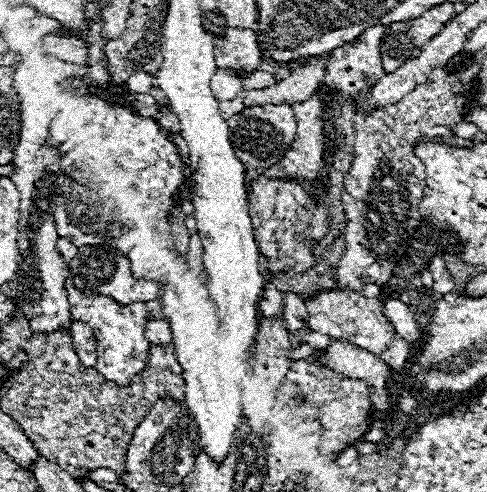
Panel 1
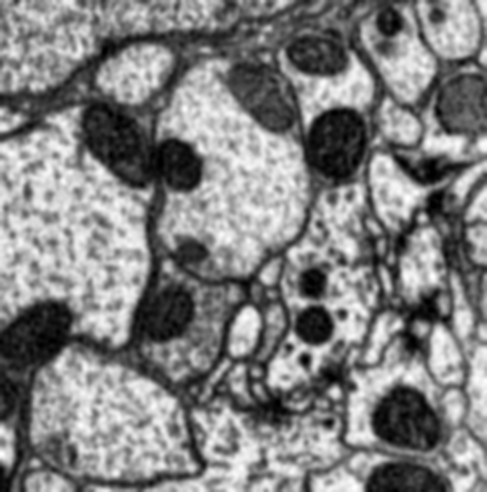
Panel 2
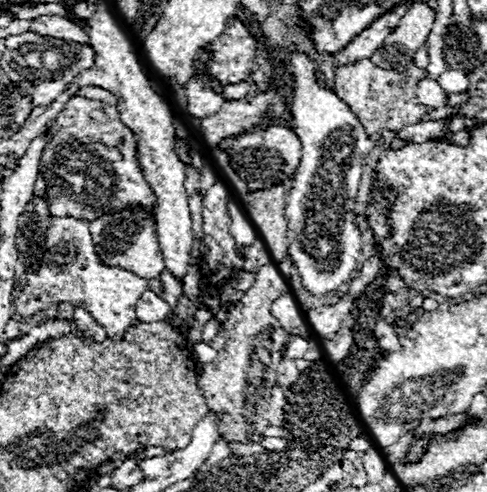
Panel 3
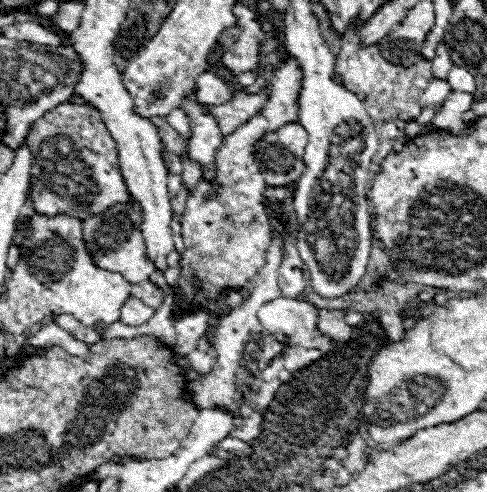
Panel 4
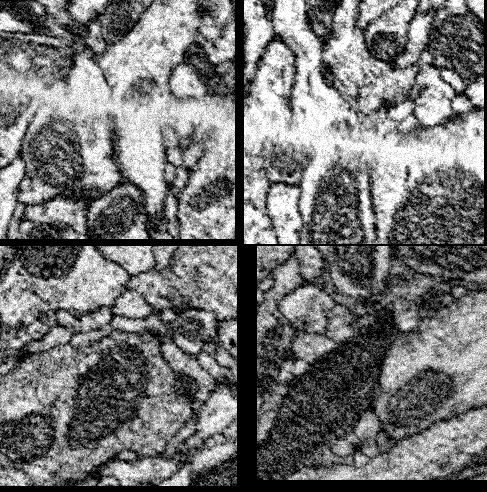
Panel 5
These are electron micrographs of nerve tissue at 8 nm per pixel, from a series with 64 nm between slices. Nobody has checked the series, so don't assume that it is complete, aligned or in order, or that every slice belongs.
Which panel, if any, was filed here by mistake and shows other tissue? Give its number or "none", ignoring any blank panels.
2

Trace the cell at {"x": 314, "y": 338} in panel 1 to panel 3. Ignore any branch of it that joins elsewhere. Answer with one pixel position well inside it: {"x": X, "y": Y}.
{"x": 299, "y": 347}

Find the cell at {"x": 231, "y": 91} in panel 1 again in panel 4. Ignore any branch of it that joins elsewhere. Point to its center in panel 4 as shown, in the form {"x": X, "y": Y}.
{"x": 209, "y": 90}

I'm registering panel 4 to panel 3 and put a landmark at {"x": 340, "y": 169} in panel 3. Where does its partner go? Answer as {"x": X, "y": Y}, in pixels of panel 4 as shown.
{"x": 347, "y": 164}

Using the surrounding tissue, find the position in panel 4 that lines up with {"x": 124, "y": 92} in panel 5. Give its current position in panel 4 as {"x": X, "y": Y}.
{"x": 142, "y": 96}

